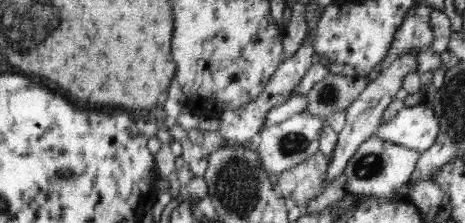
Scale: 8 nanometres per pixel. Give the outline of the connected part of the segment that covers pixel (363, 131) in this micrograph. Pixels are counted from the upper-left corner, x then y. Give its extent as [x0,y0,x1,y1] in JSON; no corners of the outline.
[322,52,418,189]

